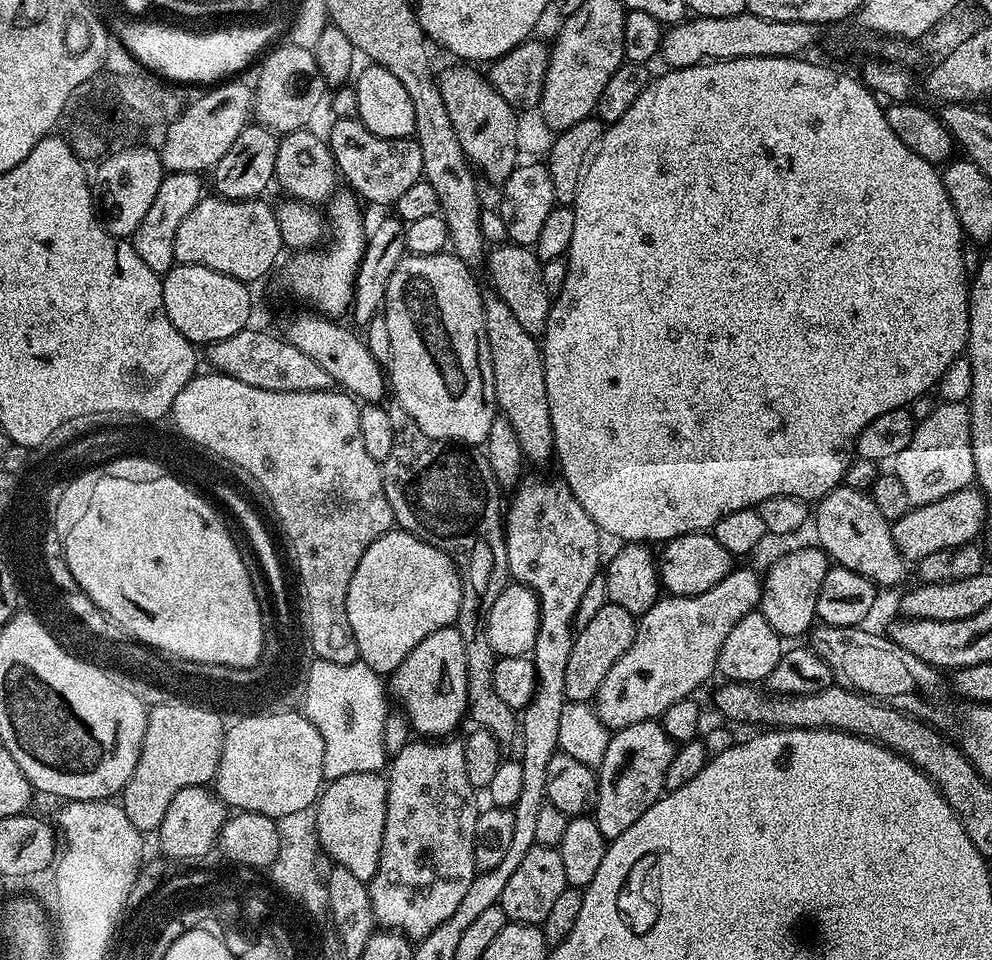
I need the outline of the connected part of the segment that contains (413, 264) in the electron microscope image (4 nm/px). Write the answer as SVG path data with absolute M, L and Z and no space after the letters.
M445 250L438 254L422 254L414 256L405 255L403 260L398 262L394 274L390 274L390 286L386 286L386 298L382 315L386 322L388 333L390 334L390 354L392 362L390 365L390 392L394 395L395 403L410 414L412 421L423 430L427 436L435 440L451 442L457 446L480 446L483 445L486 434L490 434L490 426L498 419L498 409L496 406L496 395L494 394L494 366L490 362L490 346L486 338L486 322L484 321L484 298L482 288L476 285L473 269L453 256L451 251Z

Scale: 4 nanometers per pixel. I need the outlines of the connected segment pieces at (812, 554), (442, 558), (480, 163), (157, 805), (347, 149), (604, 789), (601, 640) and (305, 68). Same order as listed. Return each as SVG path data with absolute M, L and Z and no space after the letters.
M818 546L800 548L780 557L765 571L759 611L781 637L804 635L813 627L816 620L817 598L829 567L830 561Z
M409 532L386 533L362 554L346 594L346 618L358 642L359 663L381 674L395 672L422 638L455 625L461 602L460 575L451 556Z
M464 62L453 63L453 68L448 68L438 76L442 102L446 102L446 114L450 114L450 122L454 125L454 134L458 134L458 142L462 142L462 150L468 155L469 161L478 169L479 175L484 176L495 186L503 185L506 178L516 168L515 160L515 126L517 119L517 109L513 108L502 94L488 81L487 75L483 71L475 72L475 67Z
M178 704L154 705L148 708L146 734L142 738L142 750L138 758L138 766L134 774L130 774L130 782L126 782L122 793L122 806L126 810L126 818L134 822L134 826L142 834L155 833L159 829L162 817L165 816L174 794L186 786L208 786L215 781L219 768L220 755L224 748L225 720L209 712L199 713L190 706Z
M359 118L331 121L332 129L326 132L328 149L332 151L332 160L336 171L349 189L365 205L388 204L395 206L398 198L414 182L422 179L422 150L414 138L382 138L374 134Z
M656 720L617 728L609 735L606 758L602 758L598 769L598 798L594 809L596 825L605 841L611 842L626 834L655 800L660 799L665 791L666 766L670 766L676 749L677 745Z
M609 602L594 614L594 619L586 622L572 637L570 659L566 665L566 701L573 704L586 704L595 701L598 690L610 674L610 666L630 650L636 637L637 617L630 610Z
M289 42L283 44L281 48L273 47L259 61L260 73L256 76L256 84L254 83L255 119L277 134L307 129L316 107L326 100L326 85L316 65L315 51L299 48Z

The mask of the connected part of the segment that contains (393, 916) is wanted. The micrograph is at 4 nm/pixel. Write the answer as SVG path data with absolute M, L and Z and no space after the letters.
M413 738L408 741L406 746L402 746L402 750L398 750L396 756L391 757L386 768L388 782L386 830L382 830L382 850L380 851L380 861L376 867L376 873L372 880L367 881L368 893L377 925L384 930L399 932L413 942L418 942L422 938L426 938L426 934L438 930L438 926L442 926L442 922L446 922L446 918L450 918L450 914L454 914L454 909L461 904L462 898L466 895L466 890L470 890L470 882L474 882L478 871L474 858L474 826L478 826L482 804L476 801L478 789L470 786L470 778L466 778L464 741L460 738L452 739L456 738Z

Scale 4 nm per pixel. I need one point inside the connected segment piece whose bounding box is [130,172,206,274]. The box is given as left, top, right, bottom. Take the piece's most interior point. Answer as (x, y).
(154, 240)

